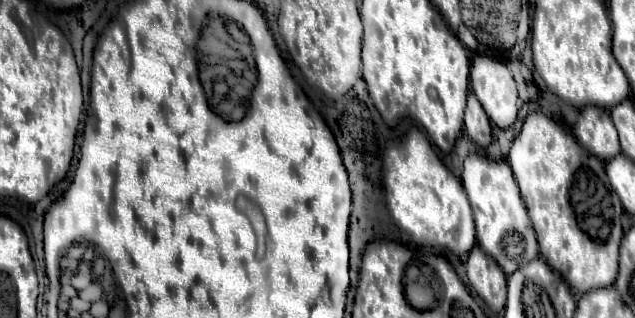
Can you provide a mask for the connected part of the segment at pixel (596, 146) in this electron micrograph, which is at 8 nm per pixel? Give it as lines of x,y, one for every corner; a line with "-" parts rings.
583,107
577,123
573,127
577,141
595,157
609,161
619,151
619,137
615,135
615,125
611,123
609,111
599,111
599,107

